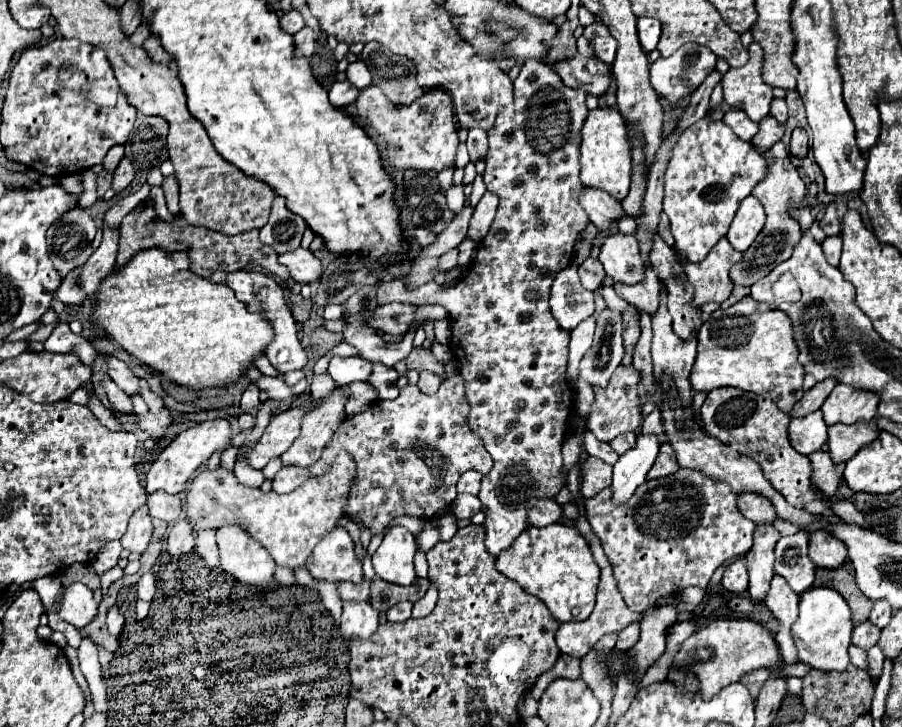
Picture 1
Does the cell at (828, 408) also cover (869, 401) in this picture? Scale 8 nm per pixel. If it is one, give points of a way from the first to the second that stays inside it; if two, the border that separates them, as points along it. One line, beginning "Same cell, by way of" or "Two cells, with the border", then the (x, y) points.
Same cell, by way of (865, 410)

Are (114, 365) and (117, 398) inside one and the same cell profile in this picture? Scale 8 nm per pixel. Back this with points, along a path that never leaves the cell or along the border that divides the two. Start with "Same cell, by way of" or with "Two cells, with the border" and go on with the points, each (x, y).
Two cells, with the border (111, 378), (119, 386), (119, 389), (122, 389), (125, 393), (127, 393), (127, 395), (130, 396)

